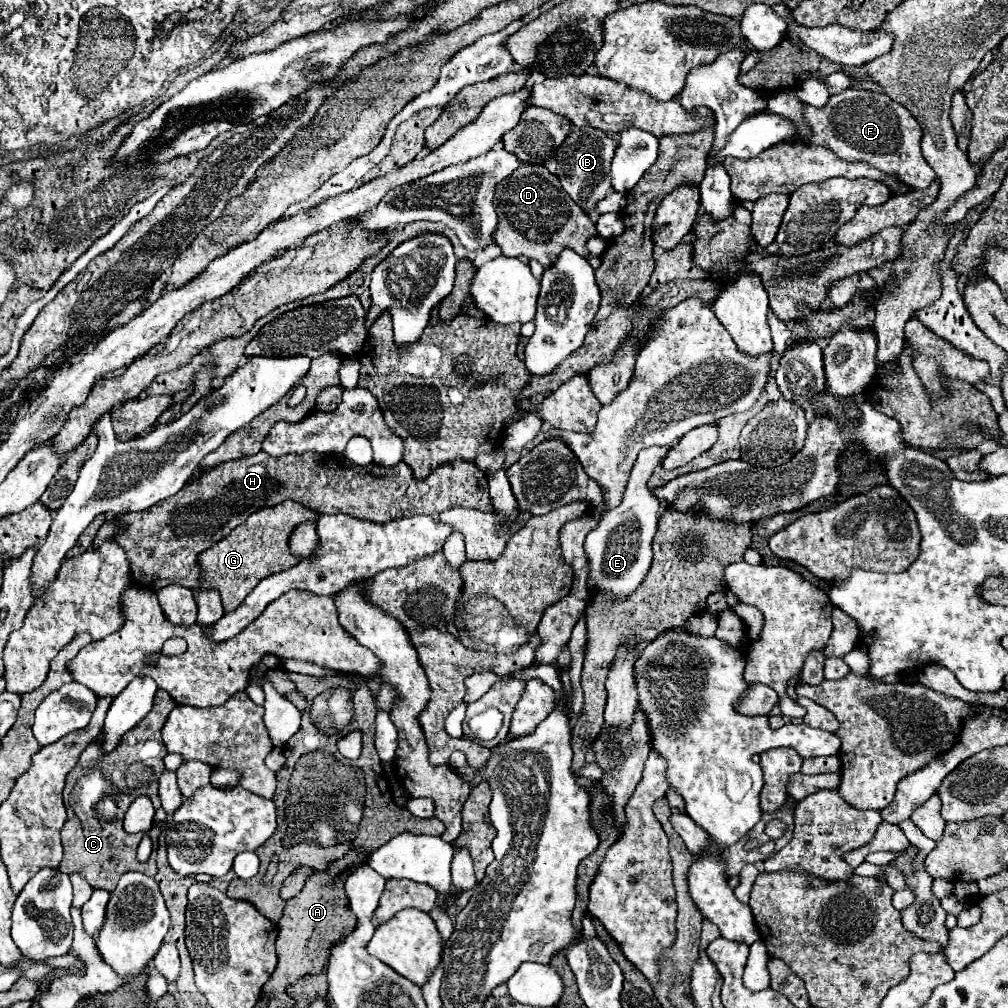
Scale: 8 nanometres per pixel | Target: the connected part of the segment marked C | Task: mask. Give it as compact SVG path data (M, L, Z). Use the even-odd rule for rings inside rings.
M158 689L152 711L122 737L120 745L108 753L100 753L100 743L92 743L80 755L80 761L66 777L64 787L64 803L68 811L68 821L64 823L60 837L64 847L64 857L60 863L62 873L80 873L92 885L92 889L114 891L120 875L128 871L140 871L144 875L156 875L156 857L150 857L146 863L136 861L136 849L144 837L144 833L128 835L122 829L124 813L130 803L142 795L150 797L156 809L154 821L164 823L166 811L158 799L158 777L164 771L166 745L162 741L162 727L168 719L168 713L176 707L172 697Z

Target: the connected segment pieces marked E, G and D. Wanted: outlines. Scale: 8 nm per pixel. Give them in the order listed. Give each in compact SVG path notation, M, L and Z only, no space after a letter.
M648 447L638 455L622 503L616 509L604 513L598 527L588 533L586 537L586 553L590 559L588 587L600 587L618 599L626 599L630 593L636 591L636 587L646 577L652 563L650 545L660 517L660 501L652 495L646 483L654 467L664 461L670 449L672 447Z
M284 501L282 505L260 509L258 513L252 513L244 525L238 525L226 539L210 547L200 555L200 567L202 567L202 587L204 589L216 589L222 595L224 611L236 611L240 603L246 599L246 595L268 575L286 571L294 567L300 559L290 553L288 539L292 535L292 529L304 521L310 521L312 515L320 515L296 501Z
M544 165L518 167L496 187L494 205L500 219L494 239L506 257L536 259L546 269L564 249L572 249L588 261L592 259L590 251L586 249L586 241L598 235L596 225L568 197L568 193L564 193L558 177L552 175Z

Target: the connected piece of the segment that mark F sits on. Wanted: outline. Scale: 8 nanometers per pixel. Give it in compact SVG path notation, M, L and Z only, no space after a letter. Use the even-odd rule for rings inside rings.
M848 87L838 95L830 95L828 105L822 109L804 105L804 117L814 129L810 139L802 139L804 143L828 147L844 161L864 161L884 173L896 173L914 189L926 189L936 179L934 171L922 157L920 125L888 95Z

